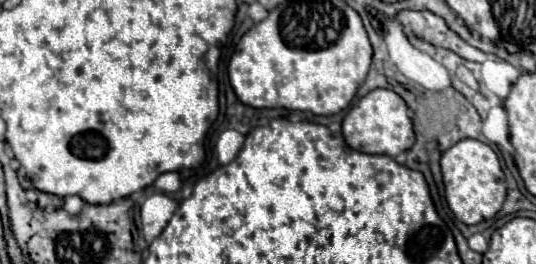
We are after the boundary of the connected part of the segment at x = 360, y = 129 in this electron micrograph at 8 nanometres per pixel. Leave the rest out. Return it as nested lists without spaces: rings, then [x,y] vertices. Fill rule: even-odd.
[[[376,88],[368,92],[364,98],[358,100],[358,104],[350,108],[350,112],[342,122],[342,134],[346,144],[354,150],[366,154],[386,154],[392,158],[398,156],[400,152],[406,152],[416,140],[406,102],[396,92],[386,88]]]

